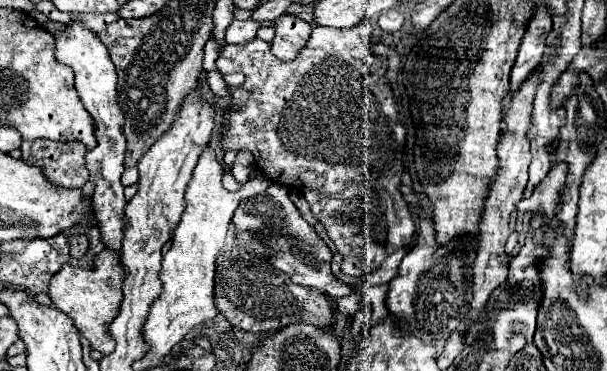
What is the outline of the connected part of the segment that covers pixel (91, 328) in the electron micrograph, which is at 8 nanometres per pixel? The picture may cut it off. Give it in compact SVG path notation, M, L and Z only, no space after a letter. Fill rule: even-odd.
M104 249L94 257L92 267L82 269L82 267L64 265L50 279L50 285L48 285L48 297L52 301L52 307L66 313L74 321L74 327L78 329L78 333L88 339L90 349L96 349L102 355L110 355L114 351L114 339L110 337L110 323L120 311L124 277L126 275L118 255Z

